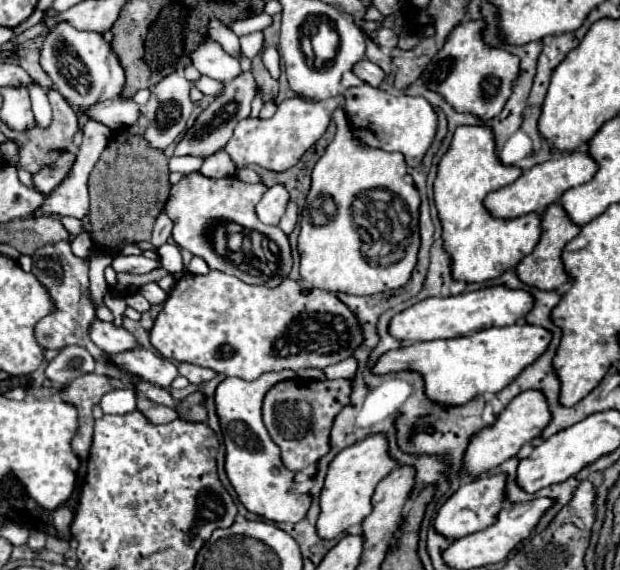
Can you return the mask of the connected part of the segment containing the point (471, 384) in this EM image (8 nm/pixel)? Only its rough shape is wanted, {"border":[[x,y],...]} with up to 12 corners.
{"border":[[534,325],[386,351],[374,375],[414,371],[448,407],[498,393],[548,347]]}

